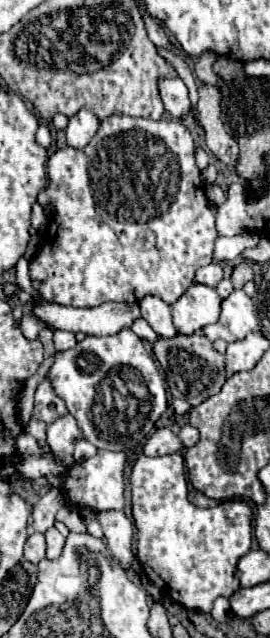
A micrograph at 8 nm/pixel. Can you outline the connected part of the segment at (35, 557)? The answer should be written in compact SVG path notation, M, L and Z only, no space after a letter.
M33 533L25 543L25 559L37 565L45 557L45 537L41 533Z

